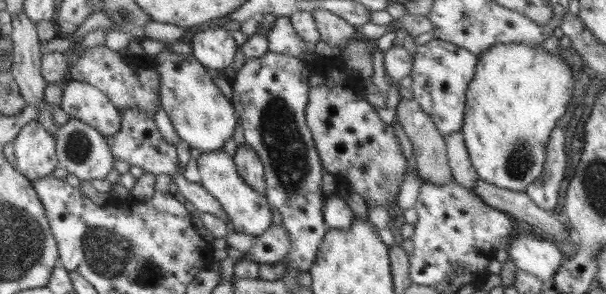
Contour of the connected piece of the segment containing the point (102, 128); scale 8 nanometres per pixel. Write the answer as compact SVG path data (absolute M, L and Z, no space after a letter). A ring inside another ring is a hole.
M67 81L59 106L67 115L97 129L105 137L119 131L122 120L120 111L100 89L91 84Z

